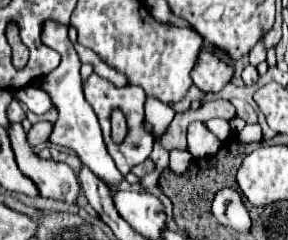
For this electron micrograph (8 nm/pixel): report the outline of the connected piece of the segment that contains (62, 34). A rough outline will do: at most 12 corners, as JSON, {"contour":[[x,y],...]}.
{"contour":[[42,25],[60,65],[40,89],[58,109],[48,143],[74,151],[114,187],[124,177],[86,103],[68,25]]}

